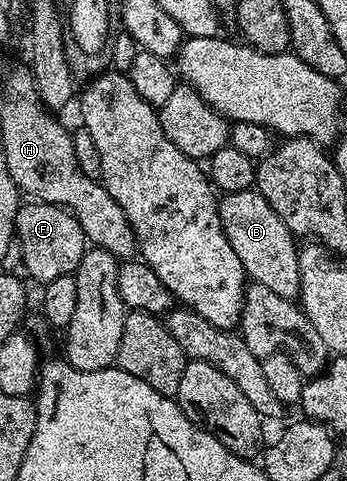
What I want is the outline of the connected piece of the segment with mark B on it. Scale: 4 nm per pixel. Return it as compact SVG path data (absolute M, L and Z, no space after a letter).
M255 190L227 193L219 201L220 221L226 238L230 238L230 246L234 246L234 254L238 254L238 262L242 262L245 277L258 286L267 286L273 294L287 300L296 300L300 294L300 248L297 237L274 214L274 206L262 198Z

